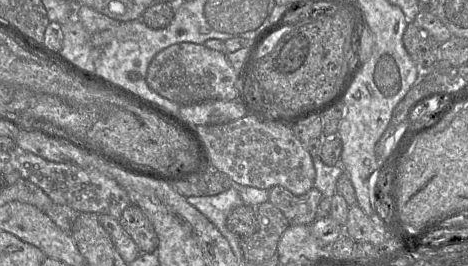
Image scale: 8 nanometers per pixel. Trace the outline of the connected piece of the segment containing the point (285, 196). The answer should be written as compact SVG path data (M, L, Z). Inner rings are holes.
M273 186L269 190L269 201L284 214L290 226L312 224L322 197L315 187L303 195L294 195L282 186Z

